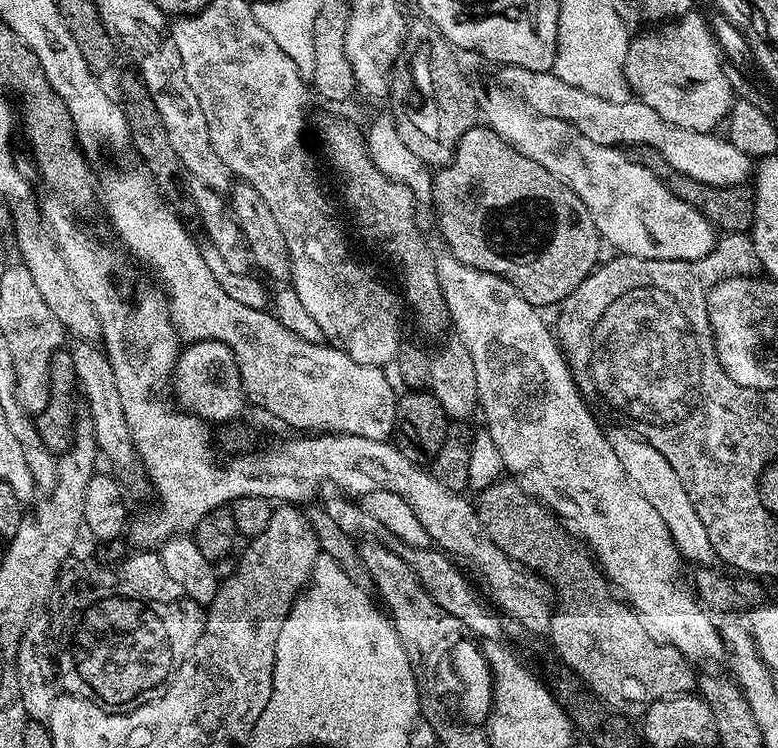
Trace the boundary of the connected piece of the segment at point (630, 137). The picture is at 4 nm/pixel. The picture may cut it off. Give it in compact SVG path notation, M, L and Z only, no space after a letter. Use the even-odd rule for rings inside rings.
M505 65L499 72L499 83L523 101L532 112L574 126L574 130L586 134L590 142L611 148L623 146L625 149L654 146L654 150L666 158L673 172L681 172L715 188L735 188L743 185L747 176L749 179L753 175L753 157L738 150L727 138L719 140L712 132L695 132L674 126L663 120L655 110L650 110L646 102L635 98L629 98L626 102L606 102L606 98L594 98L594 94L586 94L586 90L578 90L578 86L563 82L552 71L526 70L525 67Z

